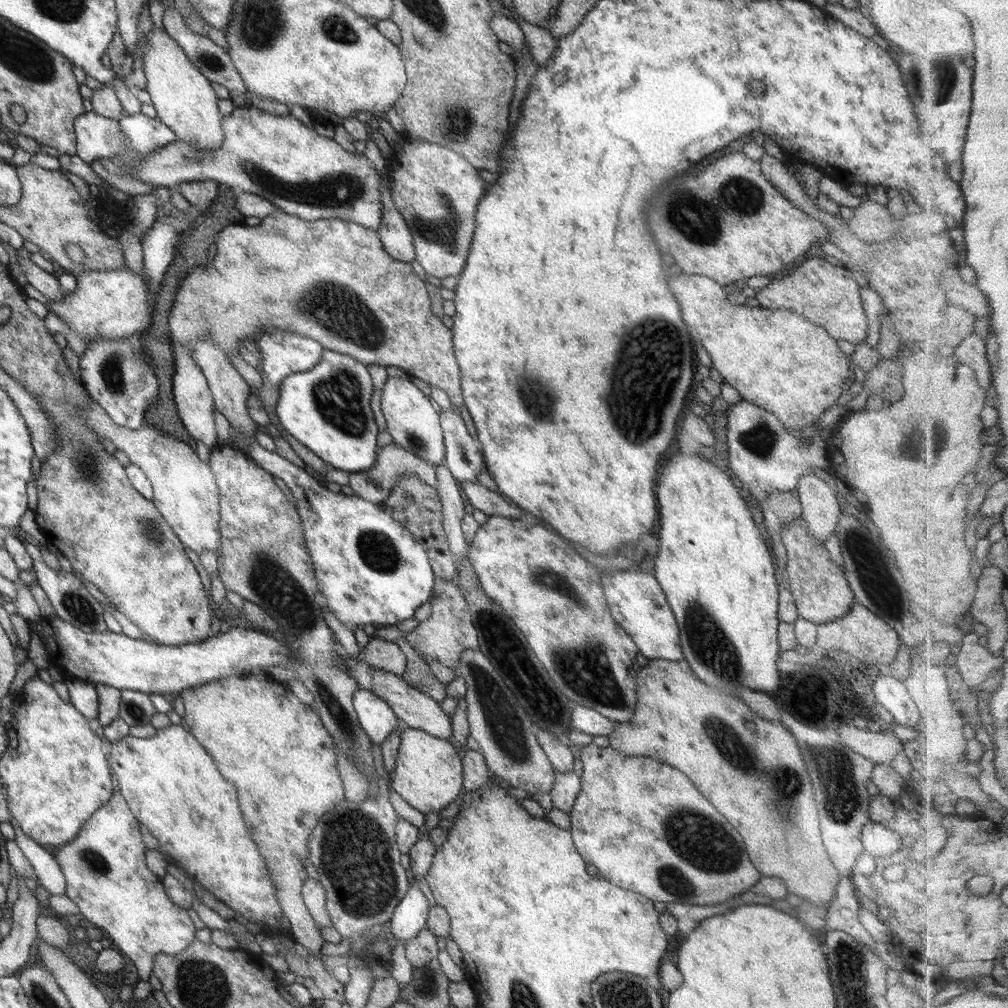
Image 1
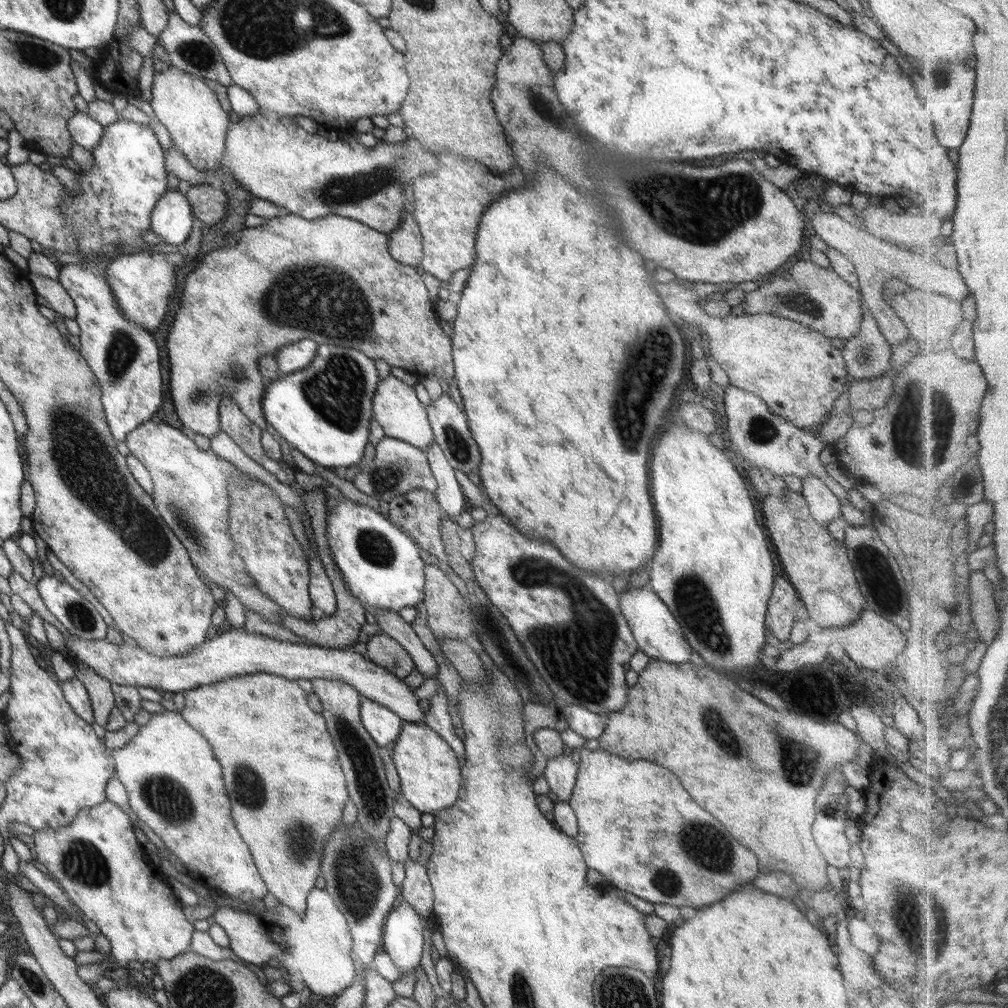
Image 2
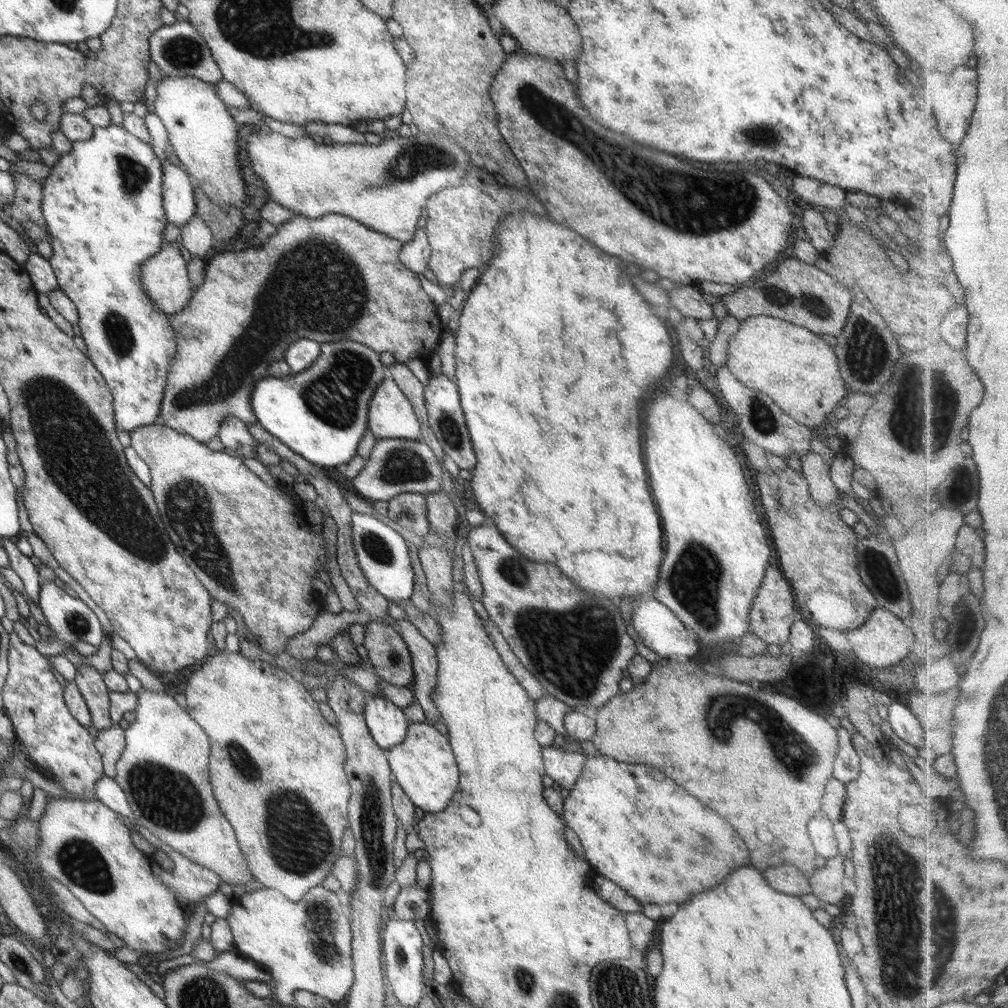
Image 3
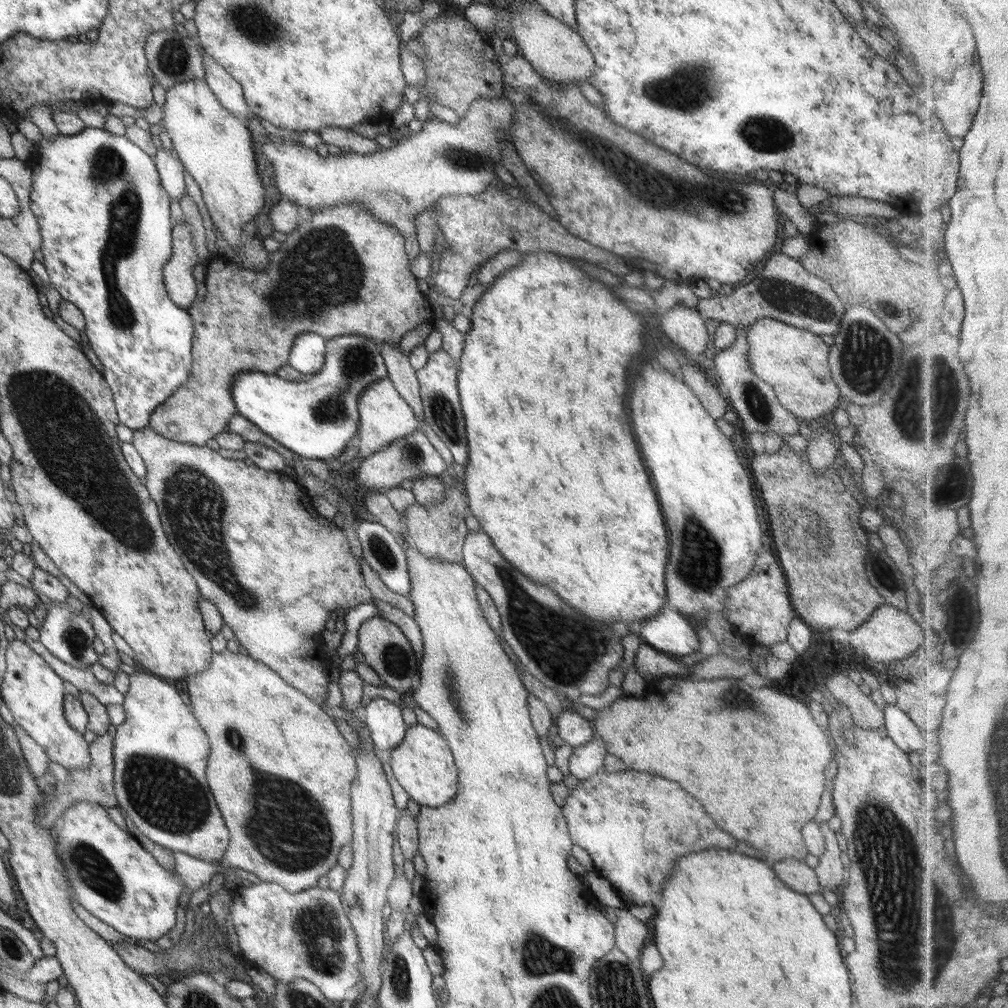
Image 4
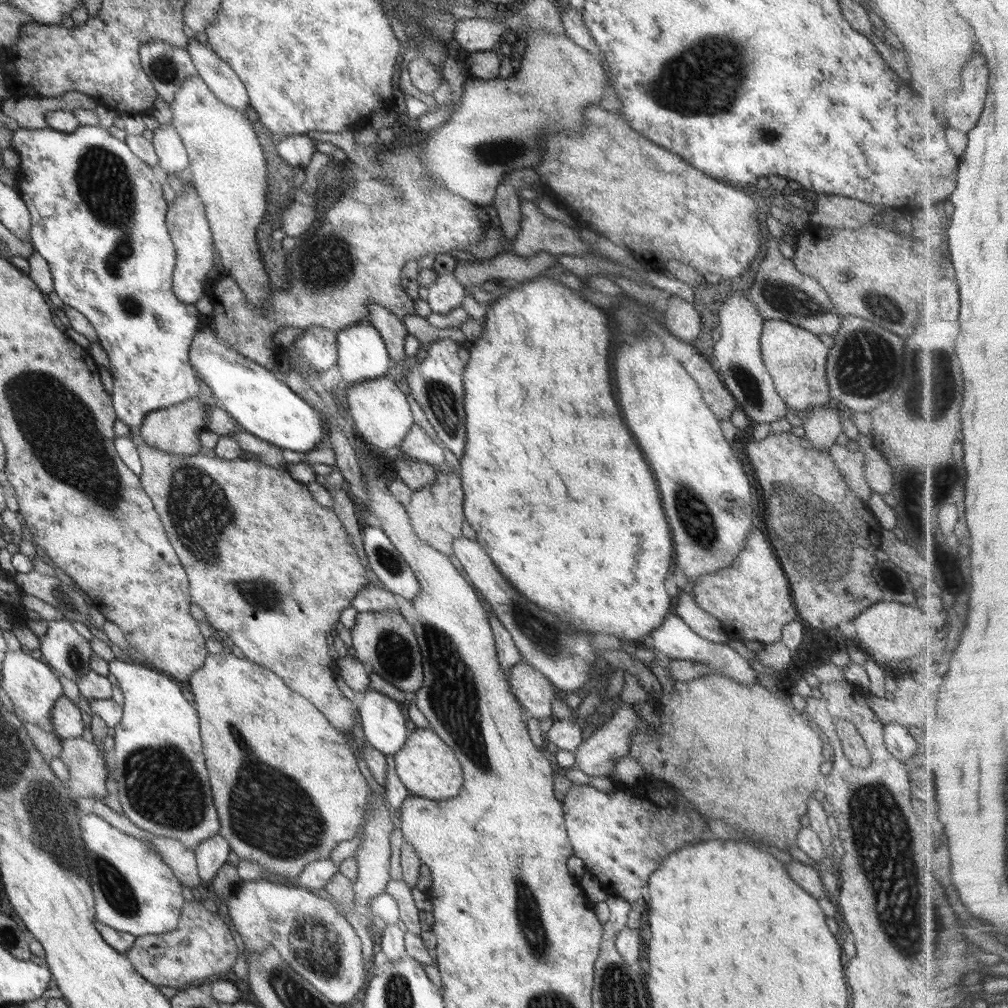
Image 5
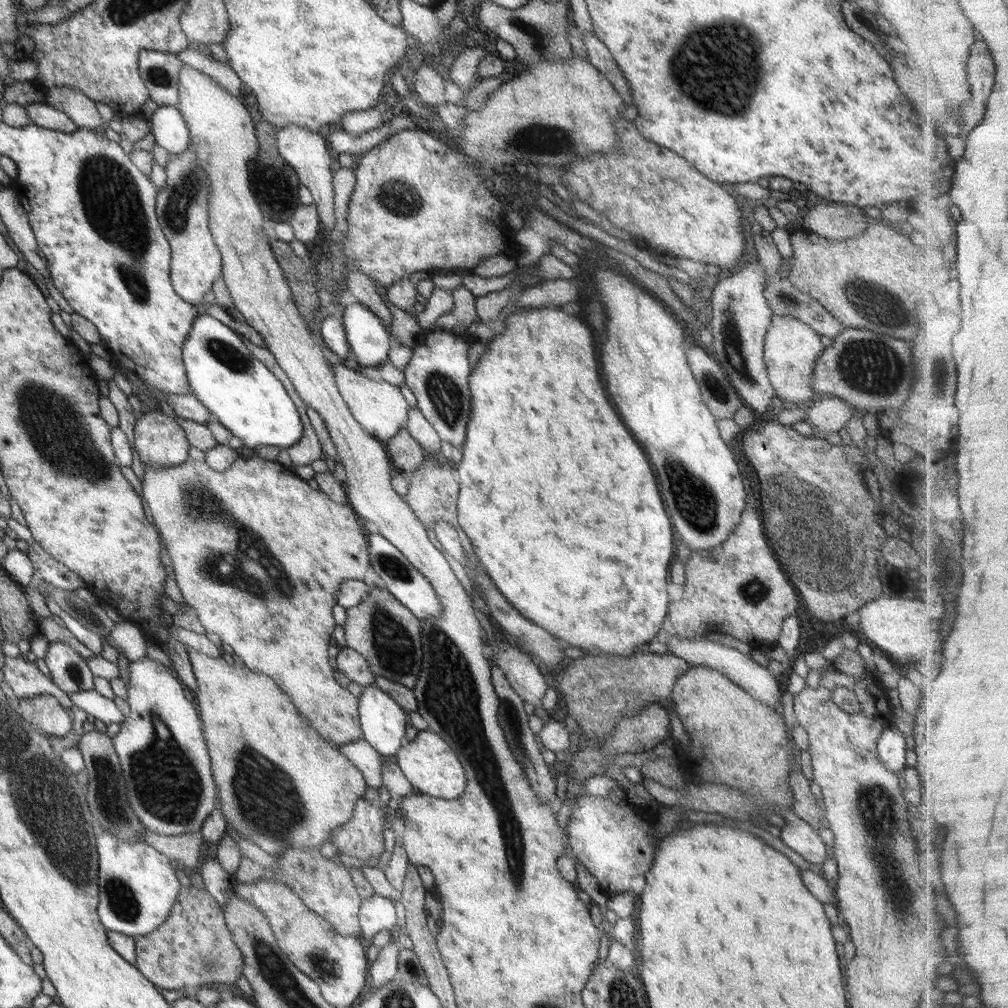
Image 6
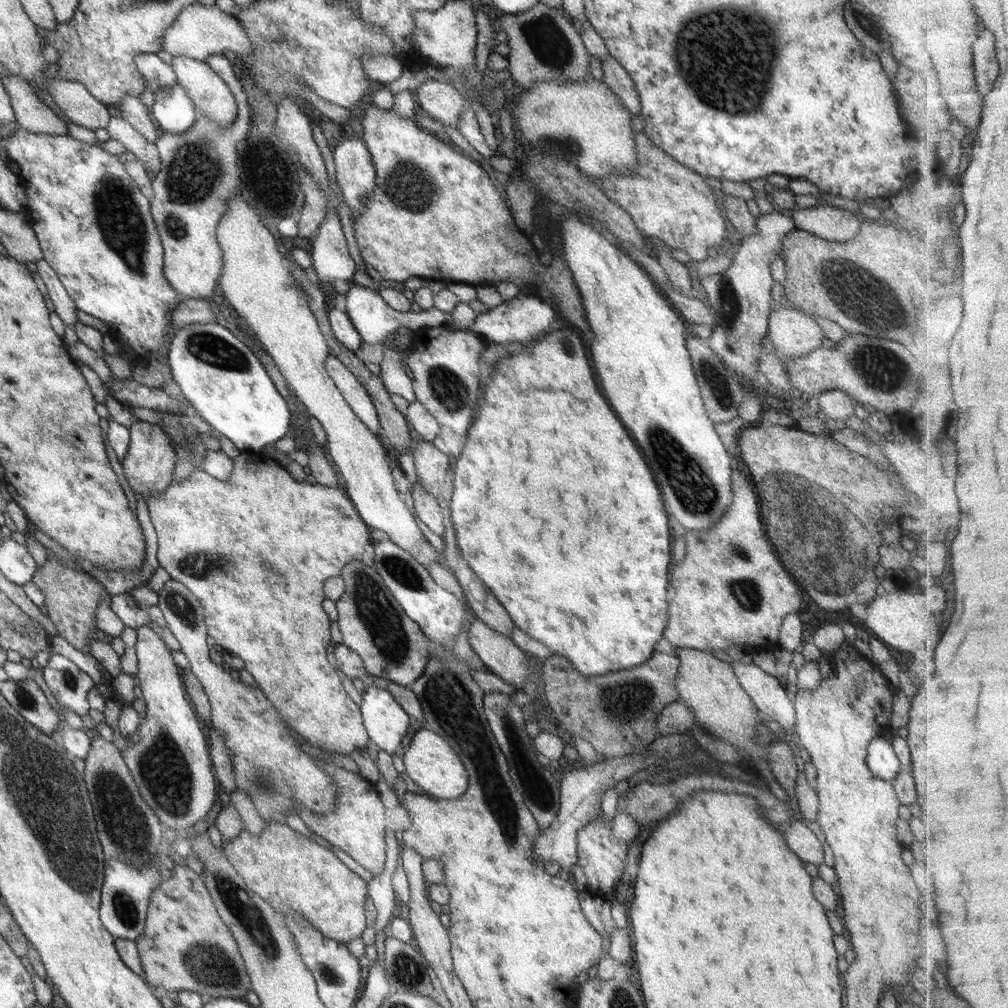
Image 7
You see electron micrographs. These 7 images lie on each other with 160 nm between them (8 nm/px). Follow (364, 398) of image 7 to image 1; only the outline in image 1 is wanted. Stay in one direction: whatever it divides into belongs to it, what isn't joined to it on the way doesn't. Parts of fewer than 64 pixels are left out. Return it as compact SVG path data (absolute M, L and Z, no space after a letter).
M389 377L381 390L380 409L385 430L393 443L415 453L421 460L433 466L443 463L443 432L439 425L439 414L431 407L430 400L410 381Z

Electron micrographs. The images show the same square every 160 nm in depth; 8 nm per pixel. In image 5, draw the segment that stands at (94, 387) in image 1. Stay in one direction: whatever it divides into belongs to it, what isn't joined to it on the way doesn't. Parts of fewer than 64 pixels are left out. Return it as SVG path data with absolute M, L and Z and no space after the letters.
M79 125L73 132L65 134L49 127L41 129L17 129L10 132L10 147L19 155L19 164L16 169L16 192L25 203L30 214L30 242L37 254L40 254L50 270L53 291L63 305L67 305L80 312L94 328L97 342L105 352L110 363L110 374L113 378L113 390L110 398L116 419L127 427L136 430L142 424L143 418L151 411L165 409L179 405L199 395L199 386L194 371L189 365L190 342L195 331L202 323L202 317L193 305L181 302L172 291L172 272L175 264L176 252L167 232L164 220L167 210L166 200L162 195L160 183L153 177L151 167L135 159L129 147L109 135L101 126Z

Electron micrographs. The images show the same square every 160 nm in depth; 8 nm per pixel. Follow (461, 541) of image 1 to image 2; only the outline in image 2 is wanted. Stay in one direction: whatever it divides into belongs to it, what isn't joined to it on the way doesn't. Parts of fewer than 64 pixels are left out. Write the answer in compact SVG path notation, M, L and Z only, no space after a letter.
M433 441L427 449L423 450L431 469L432 475L436 480L435 499L440 508L440 512L445 517L449 517L457 524L457 516L463 508L465 502L462 488L453 477L453 470L449 466L447 459L438 444Z

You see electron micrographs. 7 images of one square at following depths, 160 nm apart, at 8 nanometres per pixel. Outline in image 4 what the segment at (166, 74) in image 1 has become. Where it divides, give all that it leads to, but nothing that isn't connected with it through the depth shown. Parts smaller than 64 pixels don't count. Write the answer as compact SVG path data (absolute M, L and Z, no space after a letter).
M204 79L188 80L166 89L162 113L161 122L176 156L200 188L214 228L231 248L238 250L242 229L252 222L264 204L264 188L245 121L219 104Z

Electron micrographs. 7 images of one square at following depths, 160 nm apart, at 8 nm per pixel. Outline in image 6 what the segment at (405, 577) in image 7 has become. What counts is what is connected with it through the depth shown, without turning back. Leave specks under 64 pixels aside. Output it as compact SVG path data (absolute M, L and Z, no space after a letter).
M366 533L368 542L369 564L377 576L383 580L385 588L415 617L431 618L440 616L442 606L431 583L399 552L388 540L379 533Z

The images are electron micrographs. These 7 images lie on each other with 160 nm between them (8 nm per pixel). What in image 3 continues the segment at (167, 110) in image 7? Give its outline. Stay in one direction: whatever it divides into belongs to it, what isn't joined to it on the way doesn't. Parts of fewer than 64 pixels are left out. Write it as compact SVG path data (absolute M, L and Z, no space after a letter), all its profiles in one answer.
M164 161L161 163L161 170L161 196L165 218L168 223L180 228L195 213L193 190L183 168Z

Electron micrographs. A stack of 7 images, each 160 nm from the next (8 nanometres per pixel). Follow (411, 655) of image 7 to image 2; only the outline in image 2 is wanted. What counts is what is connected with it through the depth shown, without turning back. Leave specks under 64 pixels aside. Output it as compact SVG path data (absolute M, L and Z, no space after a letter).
M384 633L373 634L365 643L367 660L403 681L414 671L412 658L400 644Z

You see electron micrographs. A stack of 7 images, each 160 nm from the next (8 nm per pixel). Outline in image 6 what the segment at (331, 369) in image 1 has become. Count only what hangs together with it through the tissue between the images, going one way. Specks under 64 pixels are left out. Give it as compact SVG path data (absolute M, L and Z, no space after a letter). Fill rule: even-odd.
M347 300L341 321L349 345L350 360L363 370L371 368L374 373L379 364L387 361L390 336L382 320L364 304ZM207 314L197 315L193 319L188 335L181 345L181 363L185 369L185 379L192 396L201 401L201 404L209 411L209 415L215 417L221 426L235 438L239 438L245 448L251 448L251 450L257 446L286 448L295 444L303 433L297 409L285 393L284 387L257 358L250 354L240 335L217 319Z

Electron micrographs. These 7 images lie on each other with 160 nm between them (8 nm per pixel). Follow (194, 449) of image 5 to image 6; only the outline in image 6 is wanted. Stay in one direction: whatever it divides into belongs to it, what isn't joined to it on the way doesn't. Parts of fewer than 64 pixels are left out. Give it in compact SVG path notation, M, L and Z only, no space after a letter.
M162 411L138 415L133 428L133 448L143 466L169 468L187 460L189 443L177 425L177 416Z

